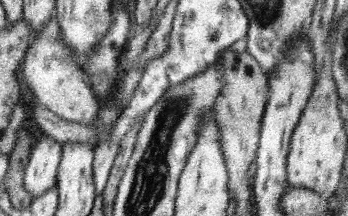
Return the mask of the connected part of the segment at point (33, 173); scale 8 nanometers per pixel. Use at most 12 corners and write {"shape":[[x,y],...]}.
{"shape":[[41,132],[23,183],[34,199],[56,187],[61,144]]}

